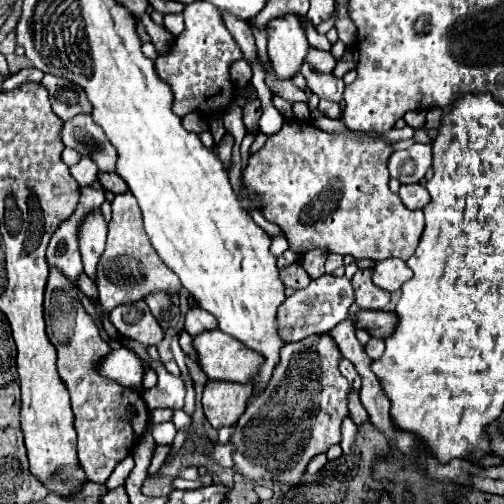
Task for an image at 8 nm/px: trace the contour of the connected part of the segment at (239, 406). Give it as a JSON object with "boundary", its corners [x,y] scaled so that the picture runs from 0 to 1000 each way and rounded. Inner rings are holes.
{"boundary":[[[413,754],[401,782],[401,806],[413,837],[425,849],[460,845],[484,821],[496,782],[500,782],[496,762]]]}

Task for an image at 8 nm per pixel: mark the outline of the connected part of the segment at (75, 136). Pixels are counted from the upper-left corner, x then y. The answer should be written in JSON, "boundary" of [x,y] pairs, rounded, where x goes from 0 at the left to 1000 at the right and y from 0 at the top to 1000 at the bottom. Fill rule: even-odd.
{"boundary":[[[155,226],[127,242],[119,274],[127,290],[183,310],[202,341],[222,341],[230,329],[230,298],[214,282],[210,266],[190,250],[179,226]]]}

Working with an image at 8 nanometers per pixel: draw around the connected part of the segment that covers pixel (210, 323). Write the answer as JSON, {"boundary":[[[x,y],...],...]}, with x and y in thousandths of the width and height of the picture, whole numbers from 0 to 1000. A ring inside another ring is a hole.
{"boundary":[[[377,607],[365,639],[365,655],[385,671],[389,663],[401,663],[409,655],[429,655],[429,631],[413,623],[409,615],[397,615],[393,607]]]}

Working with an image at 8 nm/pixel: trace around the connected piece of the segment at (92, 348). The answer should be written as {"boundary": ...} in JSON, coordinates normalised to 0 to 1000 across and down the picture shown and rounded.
{"boundary":[[[111,536],[99,540],[91,563],[87,635],[95,675],[115,698],[115,742],[139,778],[159,921],[183,956],[206,960],[230,921],[262,901],[258,885],[270,885],[286,865],[298,841],[298,813],[274,774],[246,770],[190,738],[198,714],[210,710],[222,690],[210,675],[202,675],[194,647],[163,611],[147,560],[135,560],[135,552],[111,544]]]}

